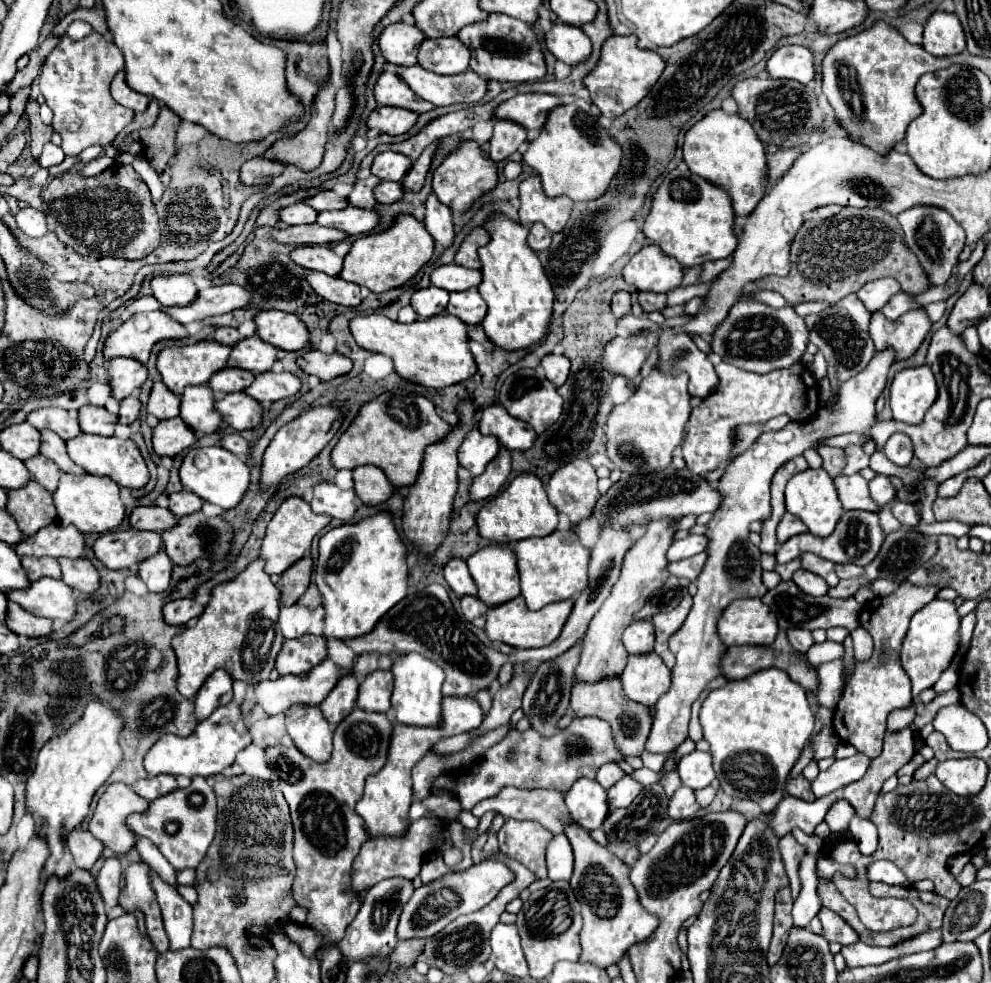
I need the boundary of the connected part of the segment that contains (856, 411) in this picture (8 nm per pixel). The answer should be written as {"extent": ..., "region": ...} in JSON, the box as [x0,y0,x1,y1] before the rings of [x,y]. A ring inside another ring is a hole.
{"extent":[646,350,892,754],"region":[[[892,350],[876,352],[862,372],[858,372],[854,378],[850,378],[838,388],[836,402],[832,402],[828,408],[820,408],[806,422],[790,422],[786,428],[778,432],[764,432],[746,452],[738,454],[726,466],[722,480],[716,484],[724,494],[724,502],[714,512],[714,520],[708,524],[706,532],[706,536],[710,538],[706,550],[708,562],[704,564],[704,570],[696,580],[698,594],[694,596],[694,606],[688,618],[684,626],[680,626],[680,630],[676,630],[676,634],[672,634],[670,638],[670,650],[676,656],[676,666],[672,670],[672,686],[656,702],[656,716],[650,738],[646,742],[646,750],[656,754],[668,754],[674,752],[688,738],[688,722],[694,700],[700,696],[700,692],[708,686],[710,680],[722,674],[720,664],[722,656],[726,654],[726,646],[718,638],[718,618],[734,600],[746,596],[762,598],[768,592],[768,588],[762,584],[760,550],[758,546],[748,542],[748,526],[754,520],[768,518],[770,514],[772,476],[782,464],[786,464],[794,456],[800,456],[808,448],[818,448],[818,444],[826,438],[848,432],[868,432],[876,422],[874,404],[886,386],[892,362]]]}

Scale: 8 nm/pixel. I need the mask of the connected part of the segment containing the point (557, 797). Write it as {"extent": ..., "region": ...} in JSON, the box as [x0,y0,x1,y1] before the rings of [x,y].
{"extent":[472,786,574,834],"region":[[[508,786],[508,788],[500,790],[500,794],[496,794],[492,798],[486,798],[486,800],[478,802],[472,808],[472,814],[476,818],[484,816],[486,812],[500,812],[504,818],[514,818],[514,820],[536,820],[546,830],[550,830],[552,834],[562,834],[564,828],[574,822],[570,812],[568,812],[568,808],[566,808],[566,804],[564,804],[564,792],[552,790],[552,788],[532,788],[532,790],[526,790],[526,788]]]}

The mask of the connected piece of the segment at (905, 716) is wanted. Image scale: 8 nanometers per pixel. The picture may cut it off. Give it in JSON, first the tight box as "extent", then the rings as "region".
{"extent":[890,706,916,732],"region":[[[912,706],[912,710],[894,710],[890,714],[890,728],[894,728],[898,732],[898,730],[904,730],[906,726],[910,726],[914,720],[914,710],[916,710],[916,706]]]}

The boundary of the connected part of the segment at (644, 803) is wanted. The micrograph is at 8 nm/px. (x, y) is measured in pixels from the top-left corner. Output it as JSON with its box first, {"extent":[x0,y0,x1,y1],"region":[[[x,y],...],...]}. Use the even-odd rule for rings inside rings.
{"extent":[602,784,666,856],"region":[[[654,784],[644,788],[632,806],[612,810],[602,826],[610,840],[610,850],[616,856],[624,856],[628,848],[638,846],[646,836],[656,832],[658,824],[666,816],[666,808],[666,794],[660,784]]]}

